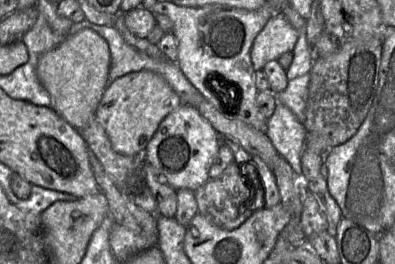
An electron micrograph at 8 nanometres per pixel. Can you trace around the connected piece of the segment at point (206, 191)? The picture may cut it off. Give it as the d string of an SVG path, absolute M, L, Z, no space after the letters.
M235 161L230 163L223 173L214 179L208 179L195 191L198 213L205 216L217 227L234 230L242 225L254 212L253 190L241 174Z

